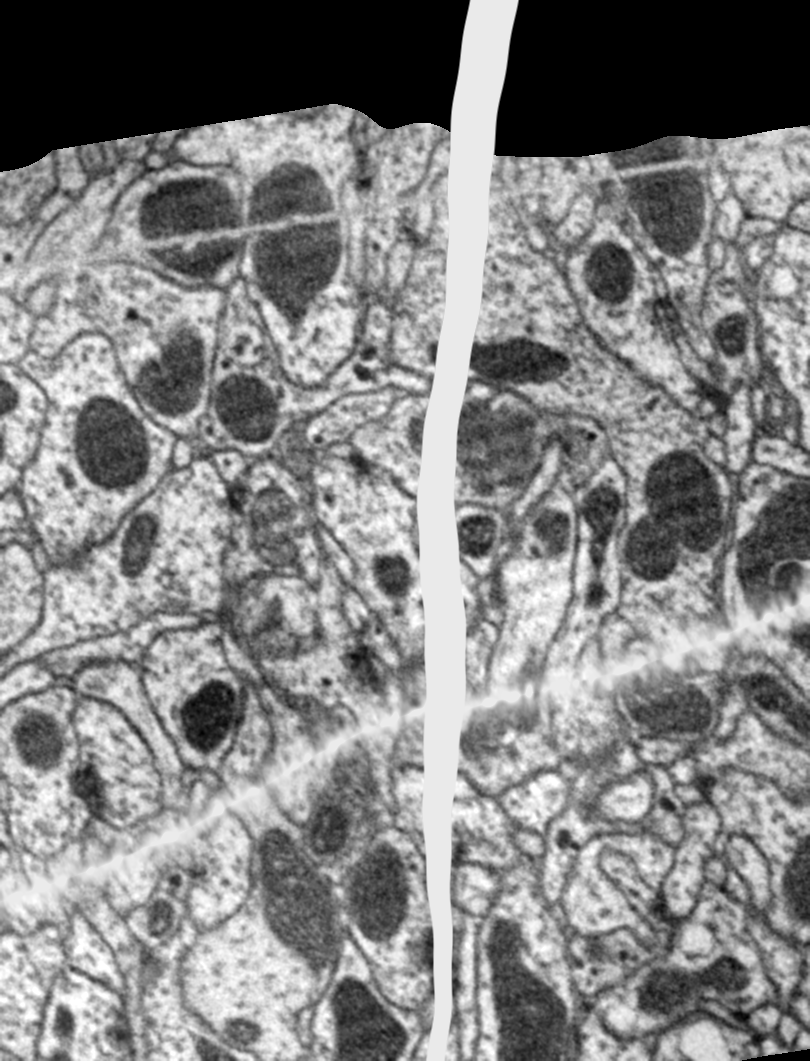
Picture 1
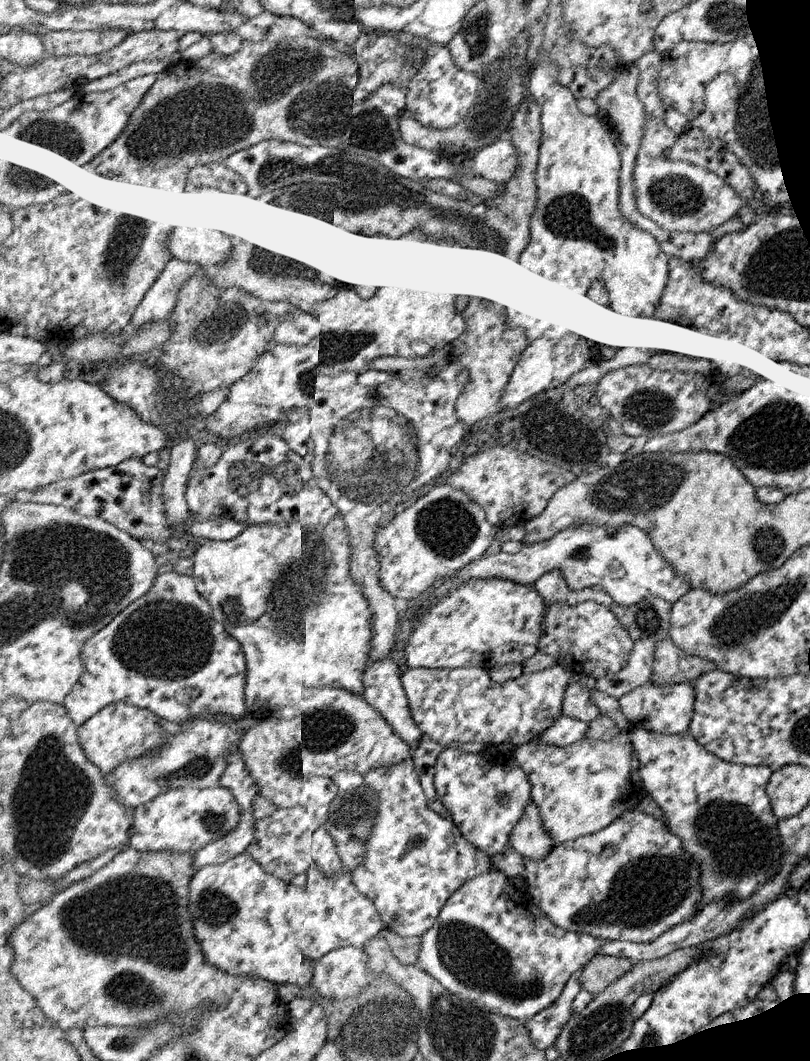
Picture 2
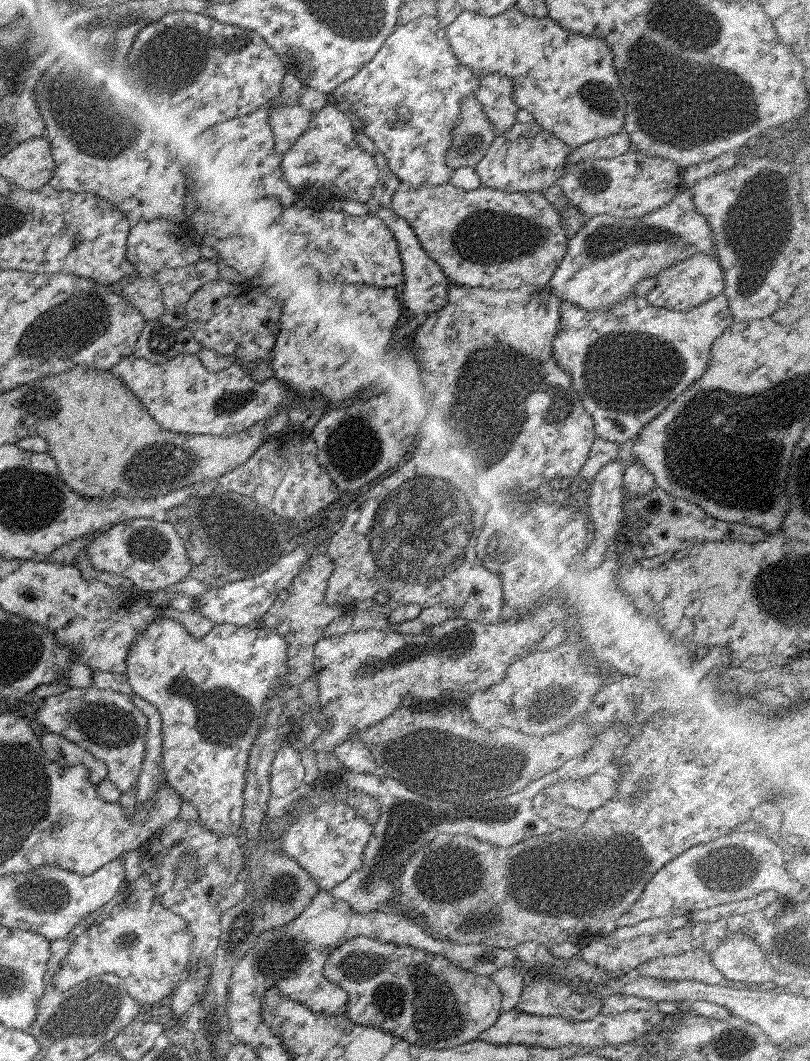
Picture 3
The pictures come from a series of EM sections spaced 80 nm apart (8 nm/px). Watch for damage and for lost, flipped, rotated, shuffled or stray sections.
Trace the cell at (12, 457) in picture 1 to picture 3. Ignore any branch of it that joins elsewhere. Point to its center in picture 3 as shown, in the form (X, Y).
(683, 287)

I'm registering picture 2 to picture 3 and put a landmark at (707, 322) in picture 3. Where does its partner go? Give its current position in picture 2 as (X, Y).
(92, 694)

